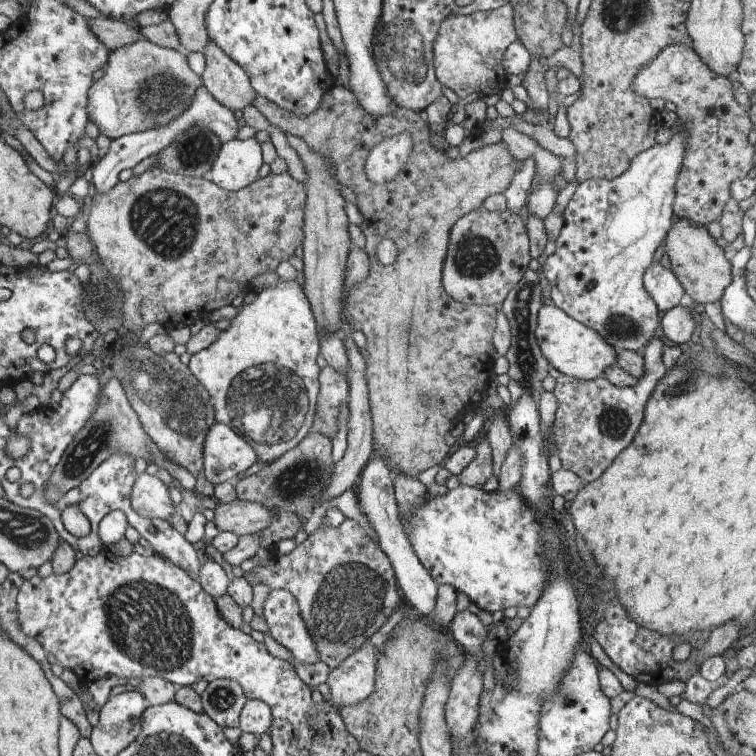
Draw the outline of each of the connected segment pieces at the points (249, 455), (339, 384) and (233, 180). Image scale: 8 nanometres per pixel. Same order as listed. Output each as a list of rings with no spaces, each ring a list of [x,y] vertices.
[[[225,423],[214,424],[204,442],[206,448],[206,480],[214,486],[234,481],[239,472],[257,462],[257,454],[245,438]]]
[[[330,365],[325,366],[321,372],[321,397],[318,398],[318,423],[316,431],[332,438],[338,430],[336,424],[340,406],[349,397],[349,384],[347,376]]]
[[[256,138],[232,139],[222,144],[207,177],[224,190],[237,191],[257,180],[263,162]]]

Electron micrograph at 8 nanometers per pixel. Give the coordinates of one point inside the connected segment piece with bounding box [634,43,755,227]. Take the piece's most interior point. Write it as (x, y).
(717, 153)

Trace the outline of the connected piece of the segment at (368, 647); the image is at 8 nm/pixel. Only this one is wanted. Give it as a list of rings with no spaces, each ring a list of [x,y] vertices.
[[[372,640],[352,653],[341,665],[329,672],[327,684],[334,706],[346,708],[348,705],[360,704],[374,692],[376,674],[376,648]]]

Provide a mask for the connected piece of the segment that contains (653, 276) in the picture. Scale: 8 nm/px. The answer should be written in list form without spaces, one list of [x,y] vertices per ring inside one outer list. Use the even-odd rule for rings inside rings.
[[[656,262],[646,270],[644,285],[663,313],[678,306],[685,293],[674,272]]]

